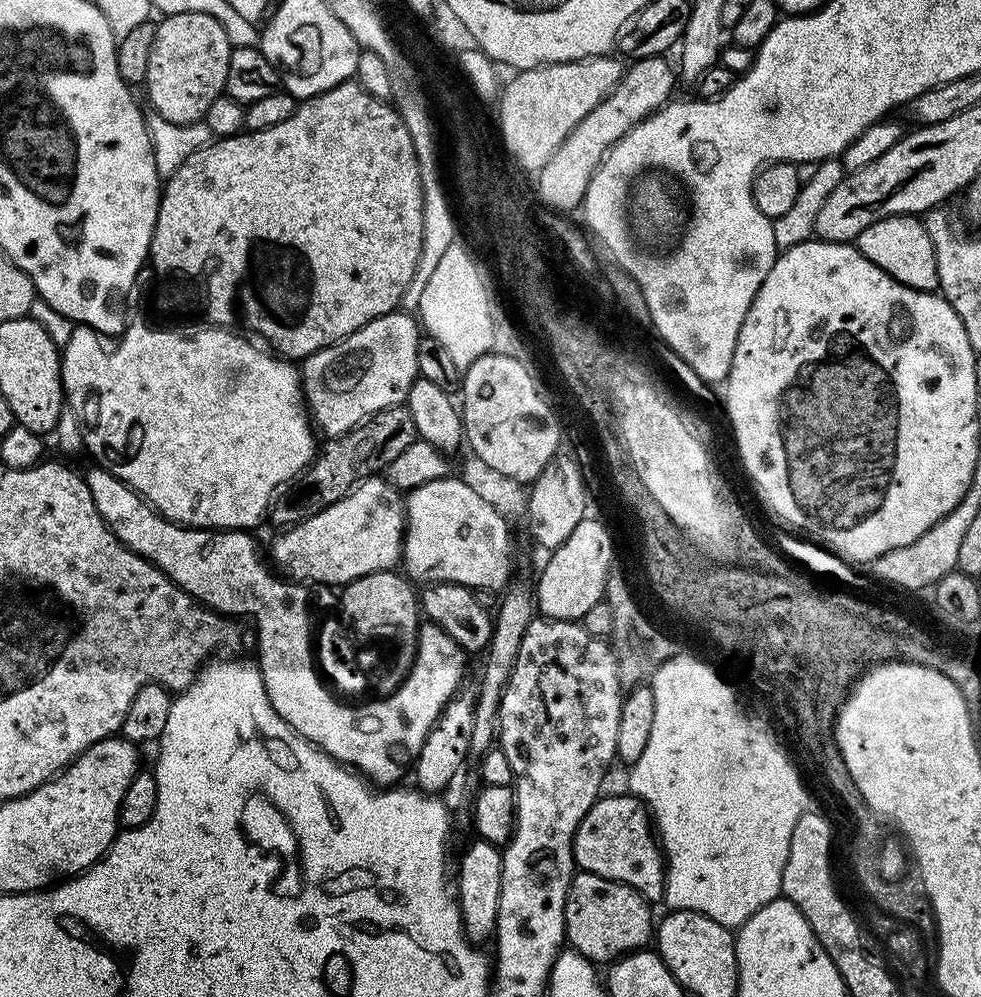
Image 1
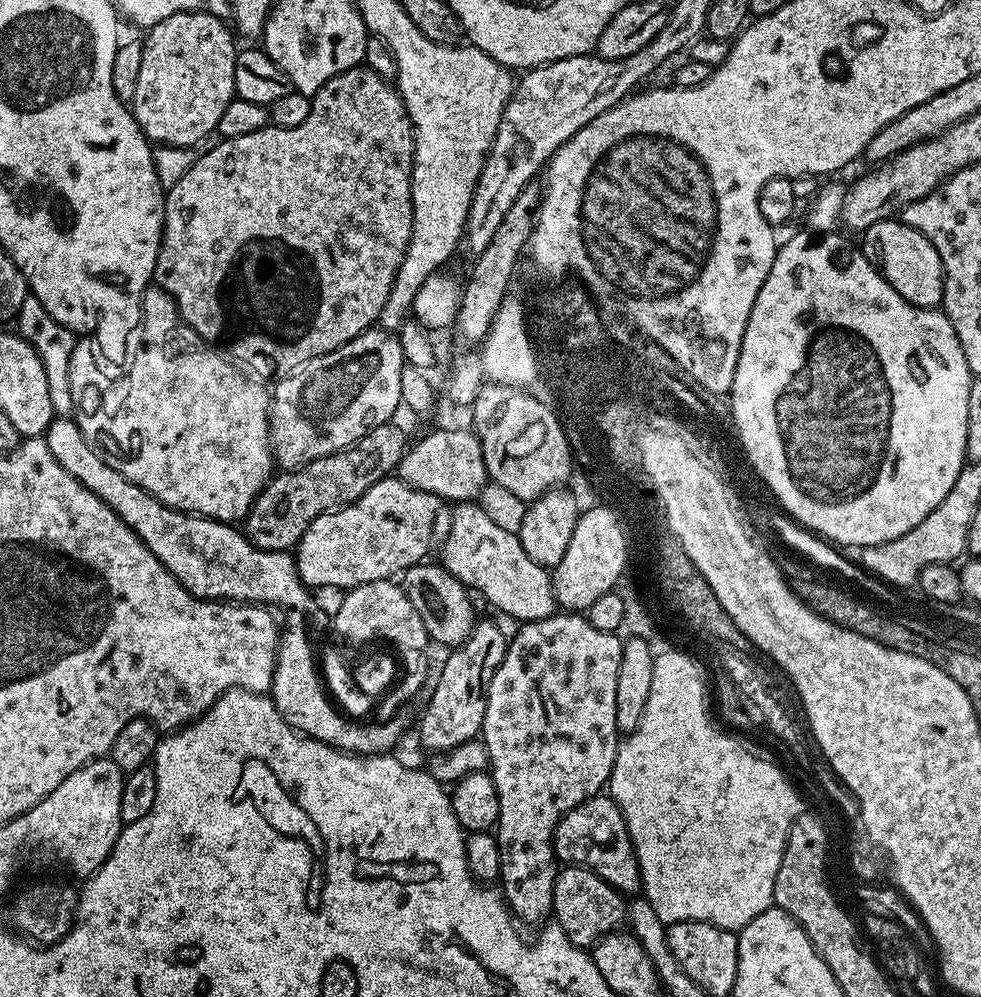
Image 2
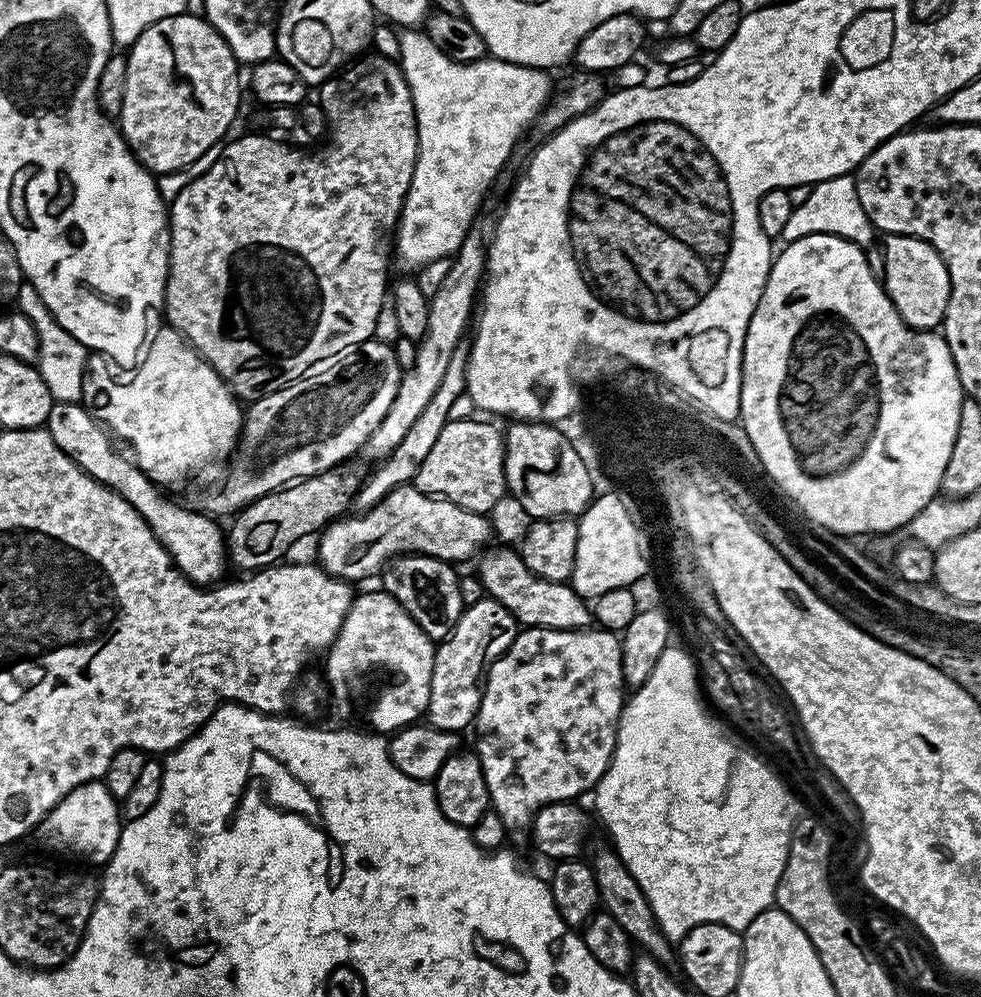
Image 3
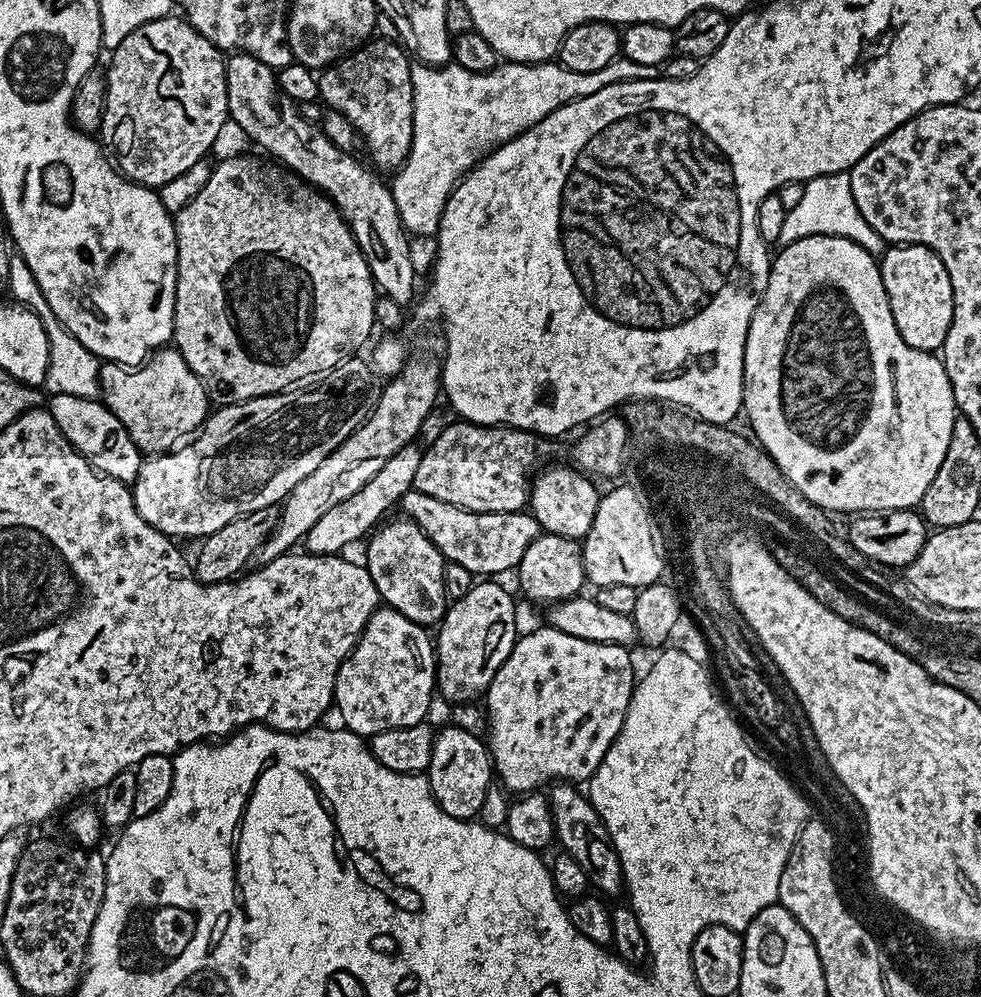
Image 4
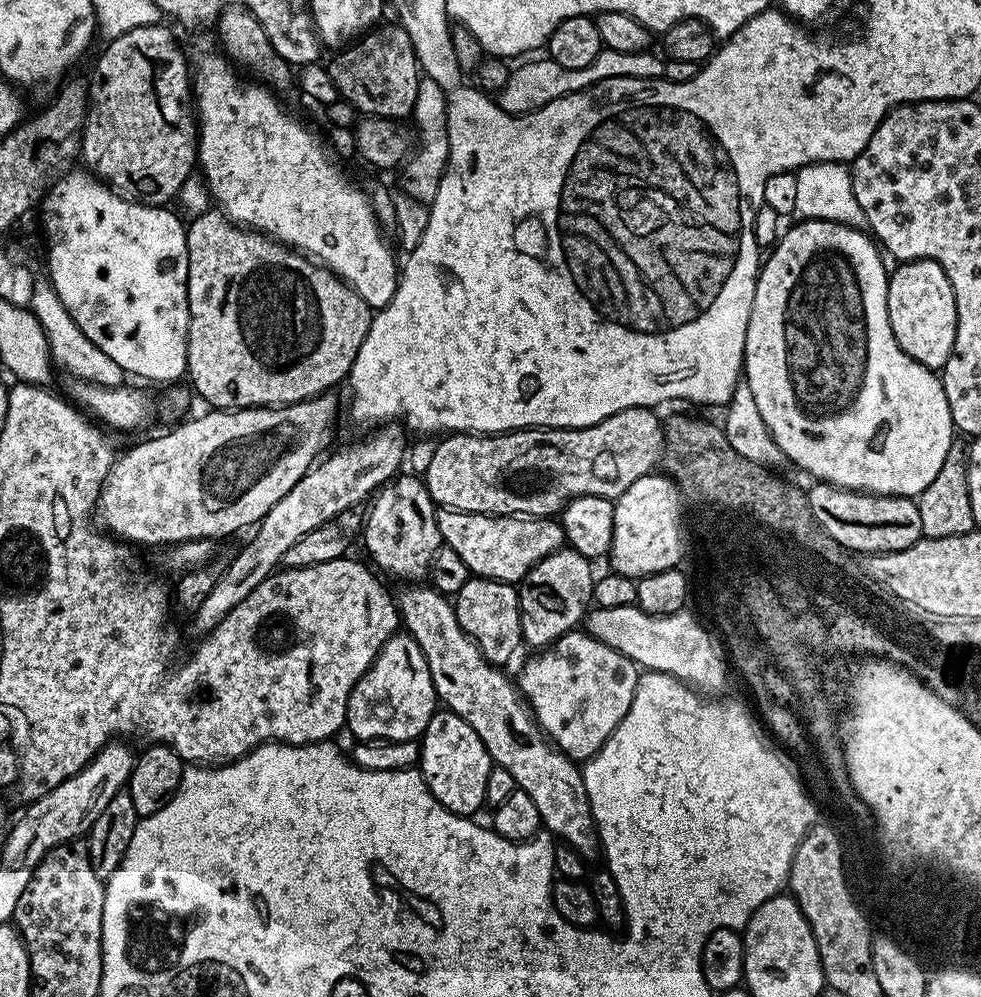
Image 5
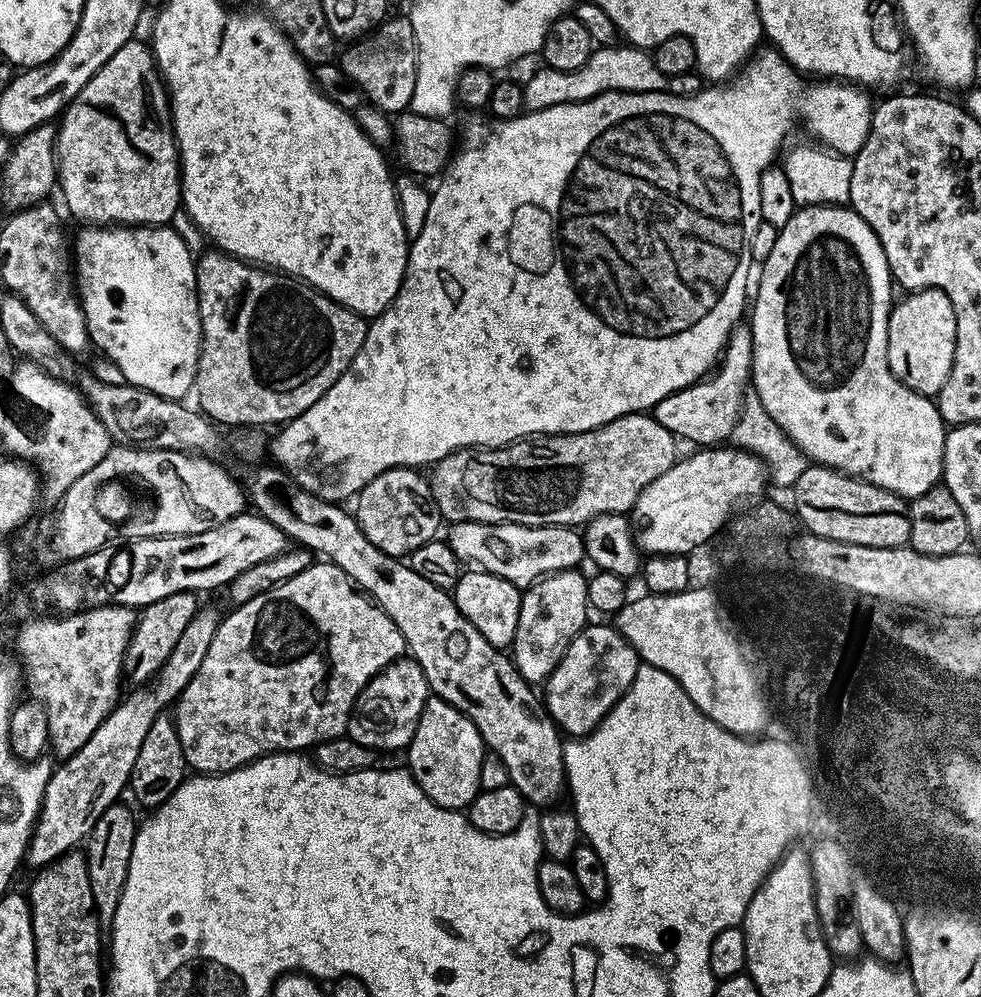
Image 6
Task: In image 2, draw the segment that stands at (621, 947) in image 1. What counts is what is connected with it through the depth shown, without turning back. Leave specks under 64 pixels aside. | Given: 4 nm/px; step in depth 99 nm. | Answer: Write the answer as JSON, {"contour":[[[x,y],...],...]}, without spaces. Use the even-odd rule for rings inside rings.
{"contour":[[[564,866],[556,873],[552,895],[554,923],[574,942],[574,946],[591,949],[603,936],[617,931],[626,920],[626,900],[621,893],[583,866]]]}

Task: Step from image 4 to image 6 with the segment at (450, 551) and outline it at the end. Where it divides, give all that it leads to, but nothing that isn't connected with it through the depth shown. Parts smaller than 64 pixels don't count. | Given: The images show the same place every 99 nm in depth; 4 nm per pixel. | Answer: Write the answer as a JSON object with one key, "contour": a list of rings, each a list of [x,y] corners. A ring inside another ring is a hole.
{"contour":[[[455,522],[446,539],[461,562],[477,569],[493,572],[521,590],[529,588],[542,576],[566,572],[585,559],[583,535],[575,527],[563,524],[526,526],[525,524],[487,524],[486,522]]]}

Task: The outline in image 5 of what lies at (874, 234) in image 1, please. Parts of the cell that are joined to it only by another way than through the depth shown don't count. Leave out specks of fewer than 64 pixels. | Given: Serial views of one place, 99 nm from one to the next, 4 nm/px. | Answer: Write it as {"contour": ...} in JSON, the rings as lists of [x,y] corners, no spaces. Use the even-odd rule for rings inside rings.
{"contour":[[[910,260],[895,266],[888,278],[886,298],[890,330],[900,349],[914,362],[933,370],[943,369],[956,337],[956,303],[950,278],[933,260]]]}

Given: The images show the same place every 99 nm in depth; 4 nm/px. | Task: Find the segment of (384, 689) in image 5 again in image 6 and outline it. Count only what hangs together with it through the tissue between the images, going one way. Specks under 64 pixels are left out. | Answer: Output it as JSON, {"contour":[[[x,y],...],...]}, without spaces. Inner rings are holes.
{"contour":[[[401,658],[387,664],[372,681],[360,691],[356,705],[352,707],[352,716],[348,720],[346,735],[362,746],[373,750],[380,748],[407,749],[414,738],[418,718],[426,706],[430,689],[422,666],[411,658]]]}

